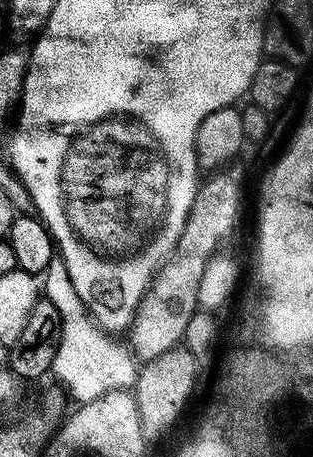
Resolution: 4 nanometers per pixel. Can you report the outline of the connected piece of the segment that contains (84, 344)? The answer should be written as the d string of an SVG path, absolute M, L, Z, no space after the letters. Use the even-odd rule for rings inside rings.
M58 257L51 261L44 272L43 295L53 302L61 315L61 343L50 372L63 383L68 391L66 394L82 405L109 392L132 390L139 368L134 356L124 344L113 343L112 338L87 314L87 307L77 296L68 270Z

